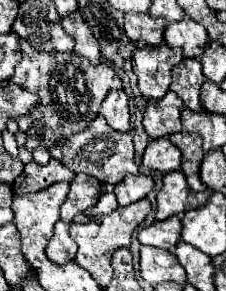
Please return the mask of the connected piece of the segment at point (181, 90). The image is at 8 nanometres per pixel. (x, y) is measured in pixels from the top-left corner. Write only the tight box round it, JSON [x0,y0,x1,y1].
[171,58,205,112]

